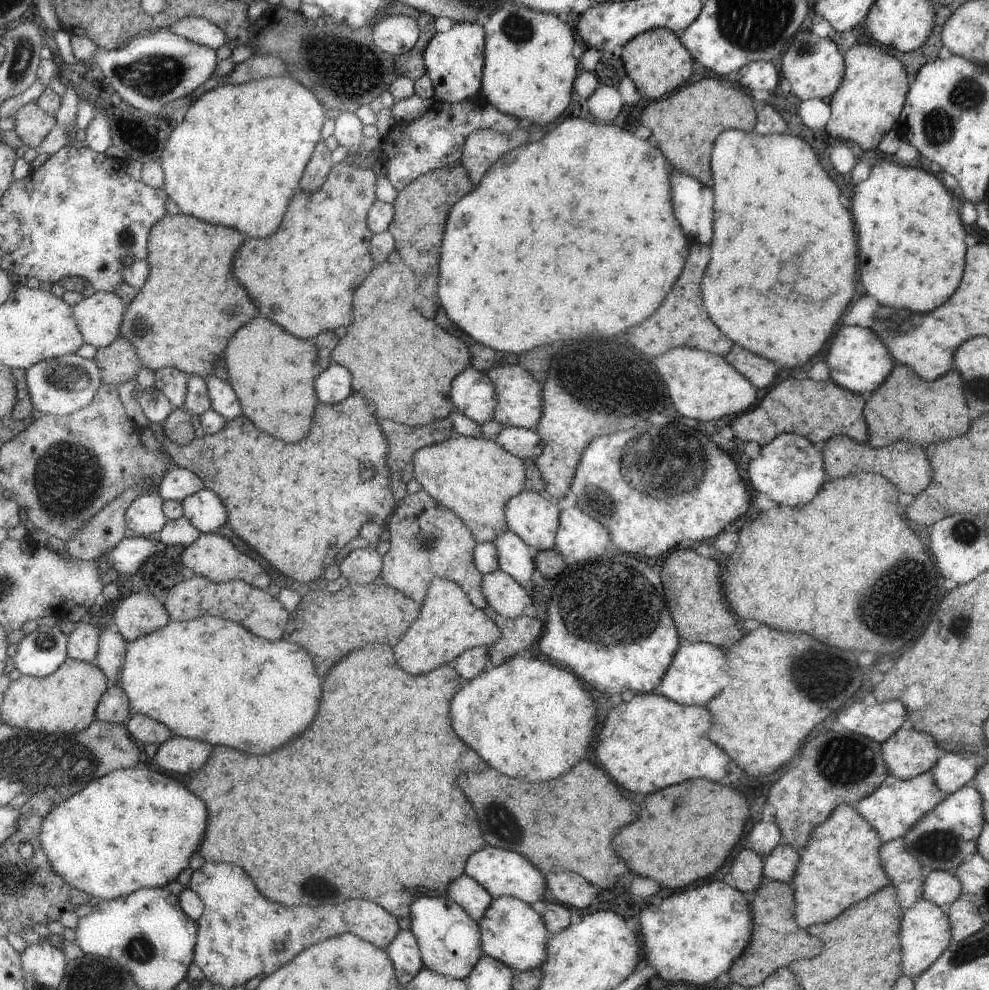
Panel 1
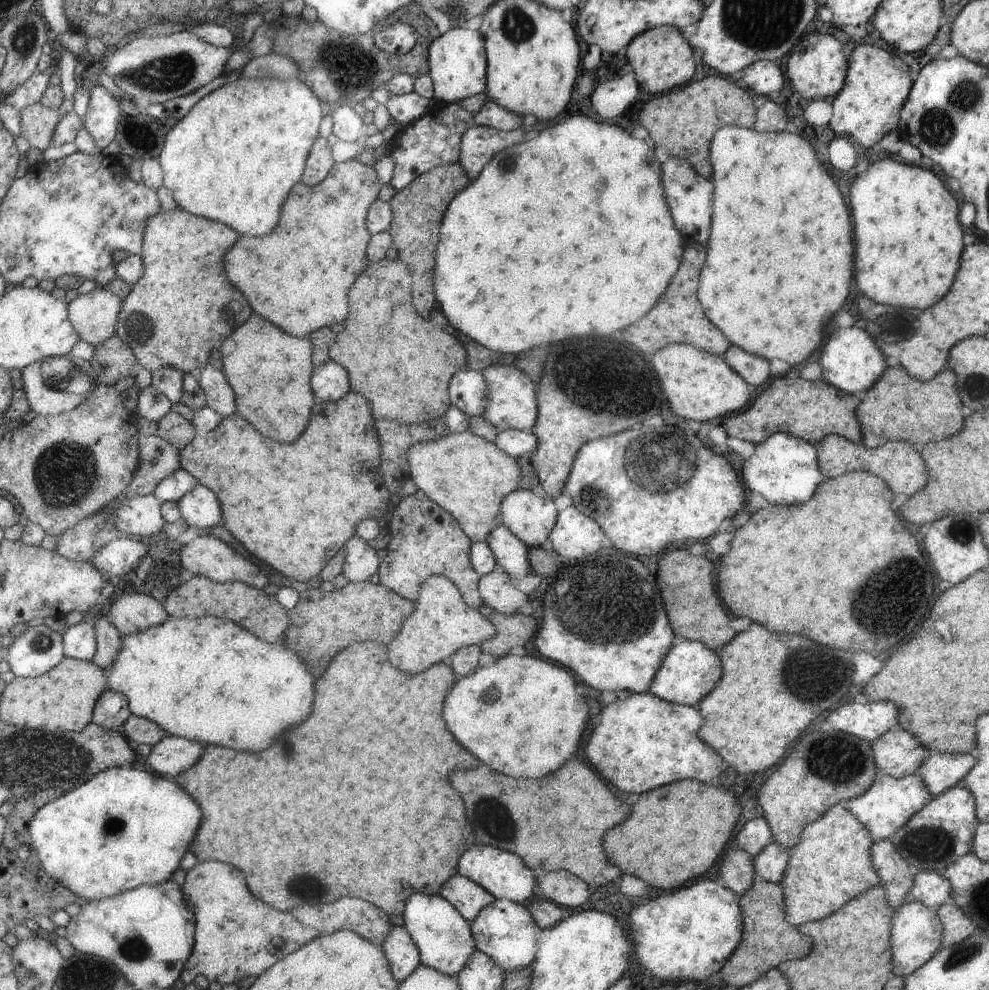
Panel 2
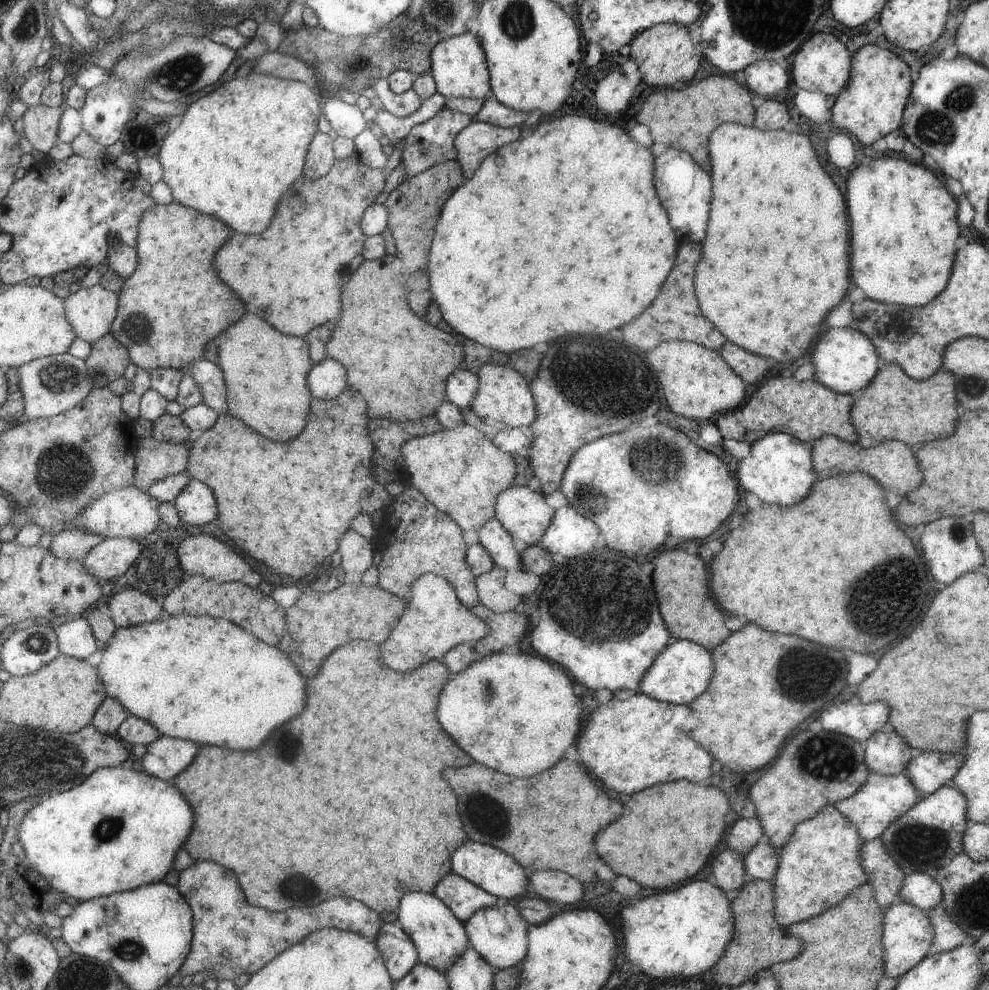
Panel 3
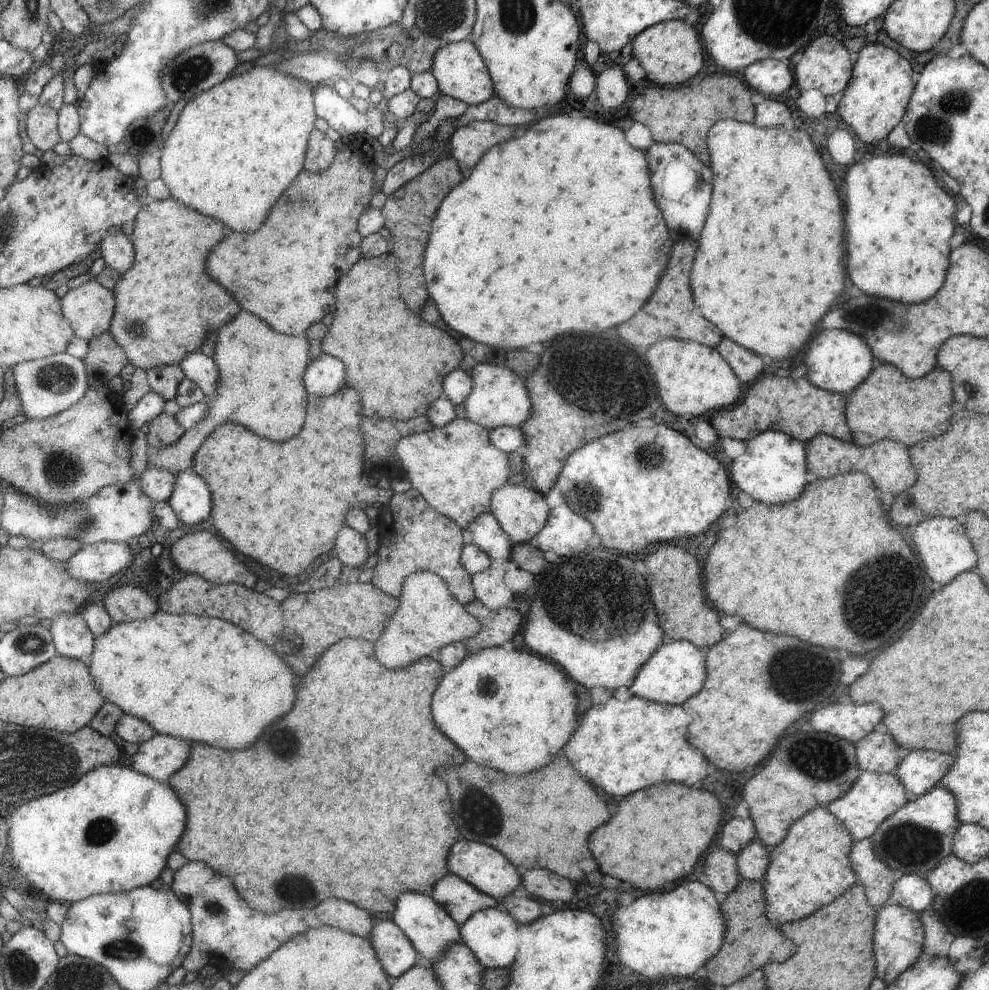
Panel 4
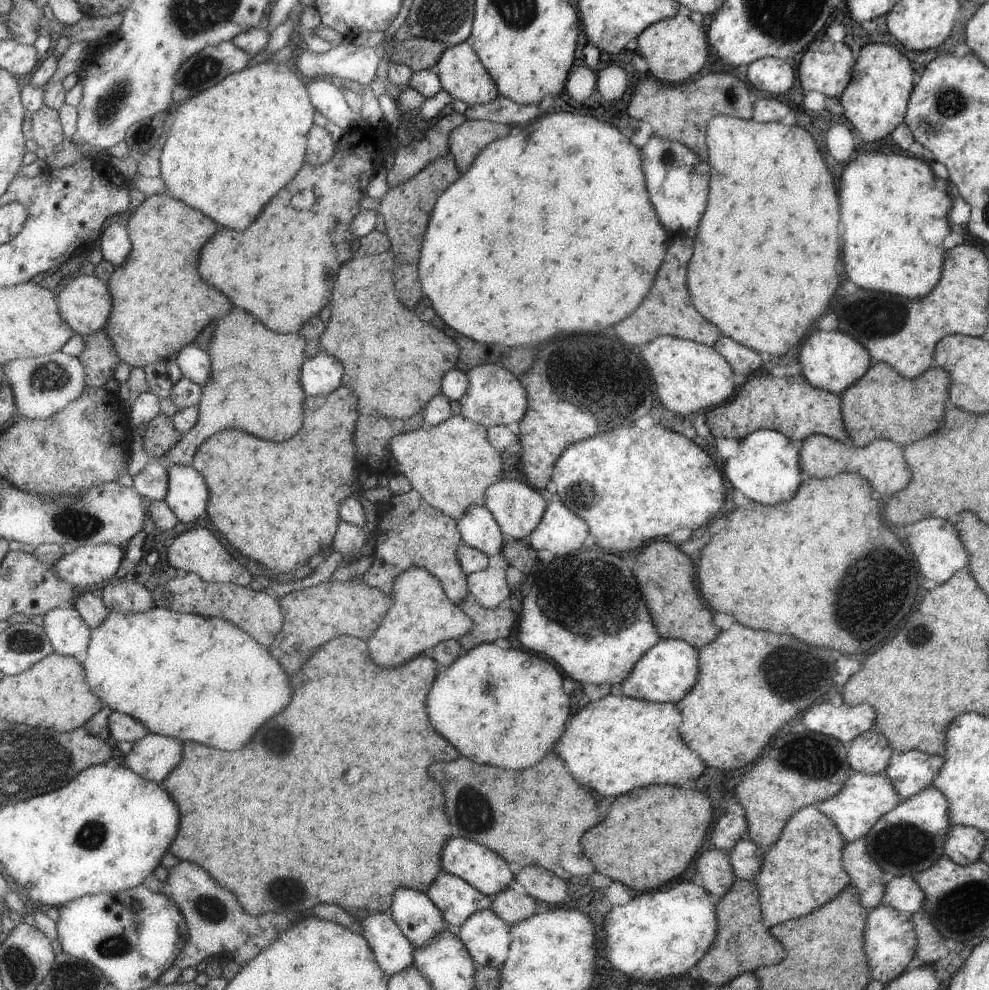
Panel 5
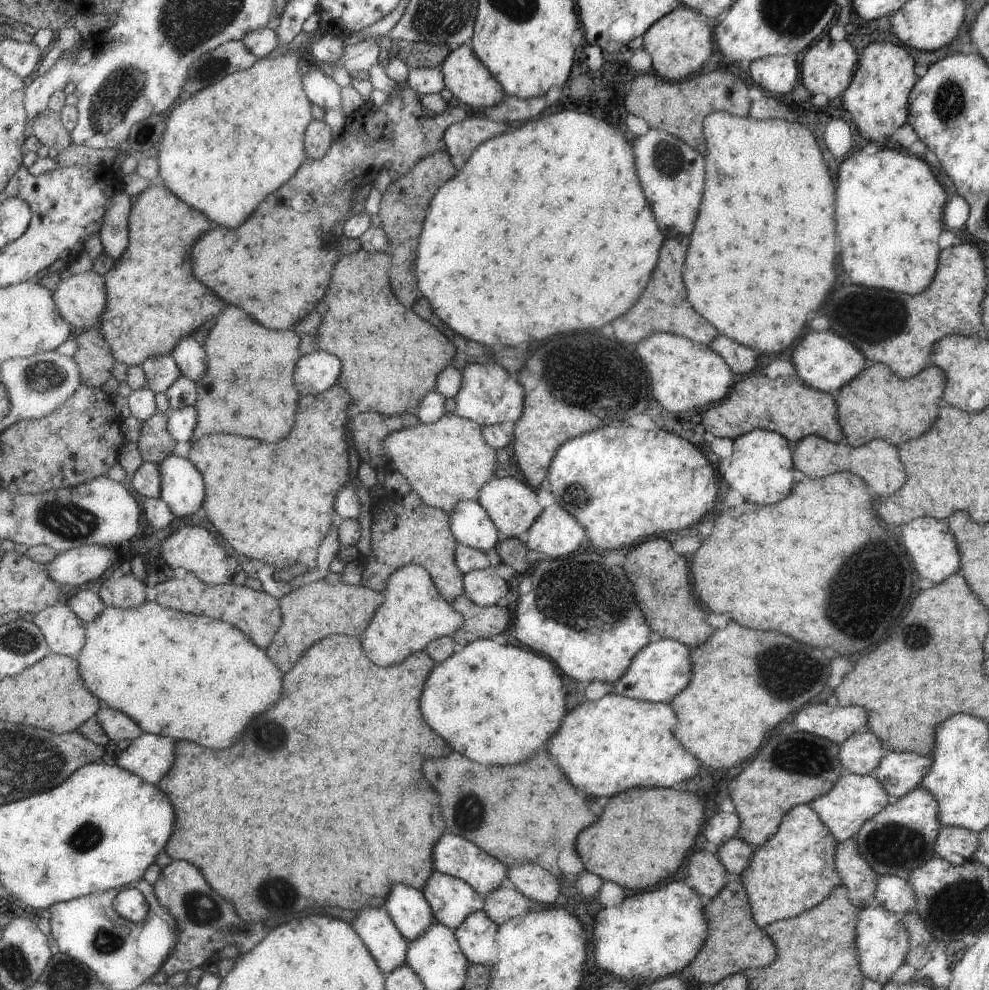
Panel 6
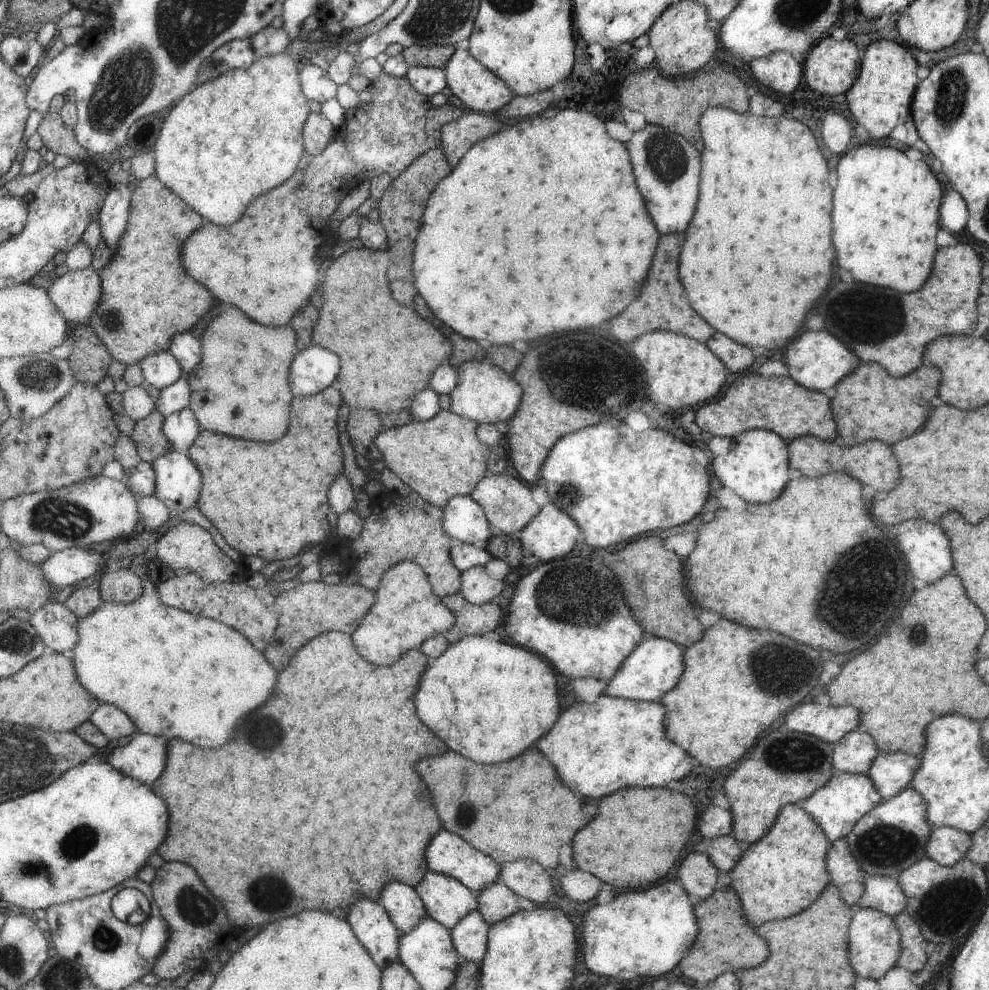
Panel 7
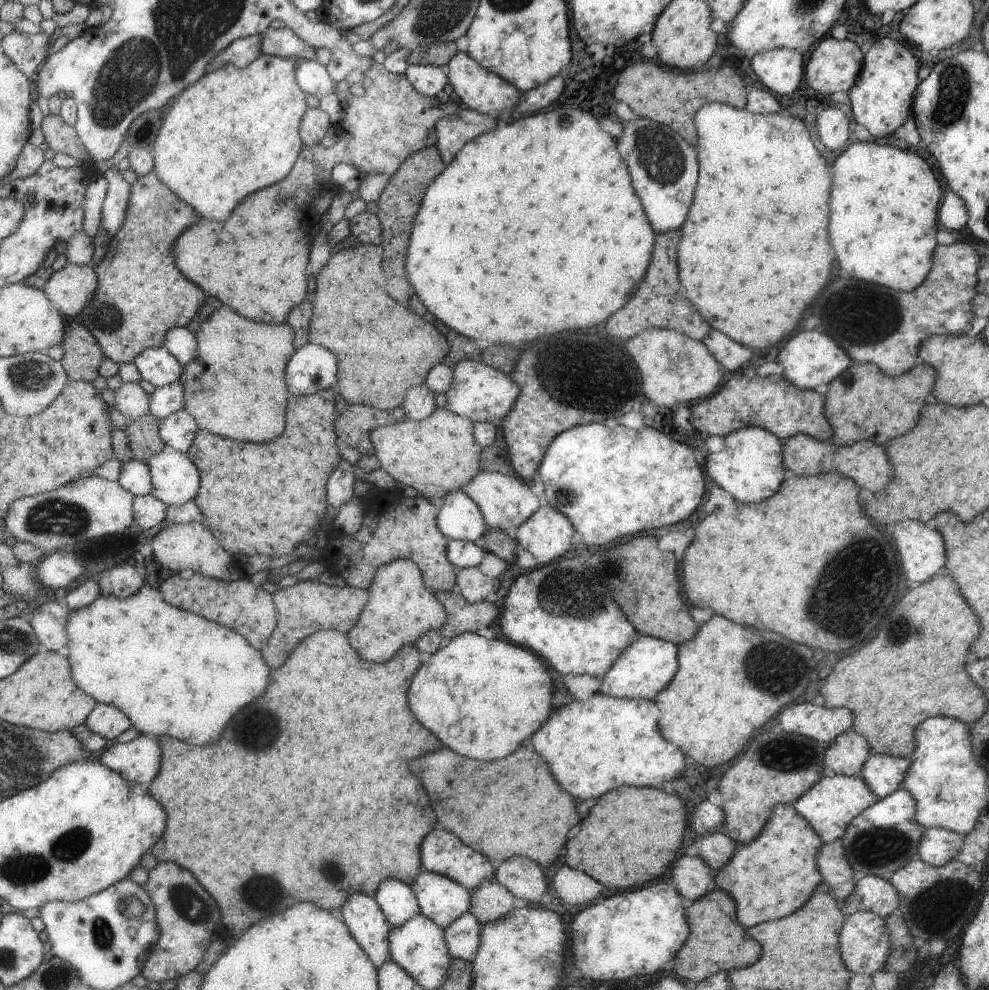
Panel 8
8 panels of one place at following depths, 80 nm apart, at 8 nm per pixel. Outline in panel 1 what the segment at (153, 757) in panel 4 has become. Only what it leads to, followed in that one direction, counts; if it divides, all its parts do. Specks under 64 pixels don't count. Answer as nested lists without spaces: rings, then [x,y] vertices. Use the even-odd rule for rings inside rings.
[[[174,734],[159,746],[152,760],[165,772],[186,775],[203,768],[211,759],[213,749],[211,743]]]

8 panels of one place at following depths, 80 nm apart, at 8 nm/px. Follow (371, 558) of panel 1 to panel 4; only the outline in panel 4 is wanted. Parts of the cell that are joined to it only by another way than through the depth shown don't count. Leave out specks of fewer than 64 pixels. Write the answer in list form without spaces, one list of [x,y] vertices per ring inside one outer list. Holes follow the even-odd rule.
[[[346,524],[340,530],[333,554],[339,558],[343,567],[357,569],[369,558],[367,538]]]

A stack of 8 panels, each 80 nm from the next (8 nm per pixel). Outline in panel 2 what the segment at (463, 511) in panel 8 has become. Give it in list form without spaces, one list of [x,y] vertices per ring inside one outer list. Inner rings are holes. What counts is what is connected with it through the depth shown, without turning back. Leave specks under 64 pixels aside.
[[[499,525],[486,541],[495,553],[499,569],[517,579],[525,578],[531,572],[529,547],[508,526]]]

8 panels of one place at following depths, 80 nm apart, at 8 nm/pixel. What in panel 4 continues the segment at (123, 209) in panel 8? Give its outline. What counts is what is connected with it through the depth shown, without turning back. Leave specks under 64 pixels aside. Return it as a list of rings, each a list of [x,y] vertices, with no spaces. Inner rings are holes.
[[[109,228],[108,235],[102,244],[102,258],[111,269],[123,274],[129,272],[135,264],[136,248],[131,236],[121,229],[115,233]]]

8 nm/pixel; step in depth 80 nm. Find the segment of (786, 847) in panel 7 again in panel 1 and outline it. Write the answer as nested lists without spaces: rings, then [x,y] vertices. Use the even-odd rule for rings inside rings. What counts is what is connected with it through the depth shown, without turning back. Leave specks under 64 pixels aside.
[[[853,804],[837,806],[831,816],[814,829],[805,848],[799,850],[799,862],[790,882],[796,902],[794,917],[797,924],[807,928],[817,922],[825,923],[852,904],[891,885],[881,864],[881,844],[878,832]]]

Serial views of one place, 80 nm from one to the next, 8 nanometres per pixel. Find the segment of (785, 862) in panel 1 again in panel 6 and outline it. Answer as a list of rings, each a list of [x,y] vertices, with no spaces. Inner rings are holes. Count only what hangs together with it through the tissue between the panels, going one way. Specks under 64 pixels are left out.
[[[737,837],[727,840],[724,844],[719,844],[715,852],[717,862],[721,862],[721,866],[725,868],[729,877],[734,878],[738,877],[741,870],[747,868],[751,854],[753,854],[753,847]]]

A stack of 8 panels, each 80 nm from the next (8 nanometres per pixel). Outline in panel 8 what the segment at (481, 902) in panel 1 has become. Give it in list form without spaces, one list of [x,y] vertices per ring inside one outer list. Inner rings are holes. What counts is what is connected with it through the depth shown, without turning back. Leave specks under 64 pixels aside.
[[[423,870],[412,887],[422,913],[441,928],[449,928],[471,910],[472,892],[448,876]]]

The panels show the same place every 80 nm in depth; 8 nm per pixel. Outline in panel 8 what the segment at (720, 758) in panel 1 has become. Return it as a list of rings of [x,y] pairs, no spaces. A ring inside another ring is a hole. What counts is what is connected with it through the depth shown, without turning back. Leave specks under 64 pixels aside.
[[[597,692],[589,700],[574,699],[553,710],[531,744],[549,760],[557,784],[577,800],[597,798],[621,784],[657,788],[685,768],[679,748],[659,736],[657,716],[659,710],[651,700],[625,700]]]

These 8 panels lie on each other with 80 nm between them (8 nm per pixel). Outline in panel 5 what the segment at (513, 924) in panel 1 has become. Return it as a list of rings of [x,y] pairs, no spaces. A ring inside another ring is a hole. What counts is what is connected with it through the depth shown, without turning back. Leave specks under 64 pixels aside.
[[[491,908],[477,911],[457,931],[479,966],[501,969],[510,955],[512,926]]]

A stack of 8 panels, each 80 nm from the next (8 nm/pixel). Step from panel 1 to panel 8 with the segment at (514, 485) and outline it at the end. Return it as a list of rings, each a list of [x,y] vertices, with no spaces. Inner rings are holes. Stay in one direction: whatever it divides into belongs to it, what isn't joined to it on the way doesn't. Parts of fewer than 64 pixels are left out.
[[[437,408],[420,421],[407,419],[372,432],[375,456],[381,468],[405,486],[440,504],[453,491],[463,491],[481,472],[483,445],[476,439],[470,418]]]

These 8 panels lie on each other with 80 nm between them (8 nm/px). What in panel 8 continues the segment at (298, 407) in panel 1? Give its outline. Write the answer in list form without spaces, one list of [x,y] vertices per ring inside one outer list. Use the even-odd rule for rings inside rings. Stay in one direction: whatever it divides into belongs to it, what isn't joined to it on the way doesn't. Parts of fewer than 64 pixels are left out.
[[[231,308],[215,312],[205,324],[201,324],[196,332],[199,354],[184,367],[183,376],[179,380],[184,386],[184,408],[193,413],[201,429],[247,442],[271,442],[275,436],[285,432],[287,404],[291,396],[285,382],[285,376],[288,376],[285,370],[297,349],[293,344],[293,338],[297,335],[295,332],[289,324],[261,324],[237,314]]]

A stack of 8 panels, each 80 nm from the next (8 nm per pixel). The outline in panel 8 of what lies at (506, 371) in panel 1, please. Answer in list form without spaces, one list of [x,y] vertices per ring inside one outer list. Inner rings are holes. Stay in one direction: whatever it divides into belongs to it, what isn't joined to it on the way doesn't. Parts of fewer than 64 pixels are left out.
[[[462,360],[454,368],[452,387],[445,393],[447,398],[445,408],[470,418],[475,423],[493,420],[493,418],[501,421],[512,411],[521,390],[521,386],[501,369],[490,367],[483,360]]]

